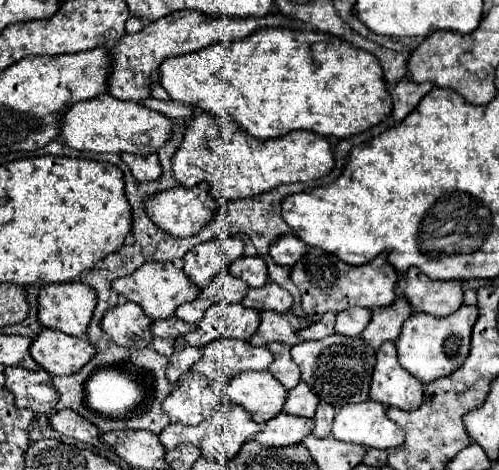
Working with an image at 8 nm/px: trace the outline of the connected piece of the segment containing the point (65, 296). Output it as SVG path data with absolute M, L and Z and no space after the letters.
M83 282L47 284L39 292L37 316L43 328L83 336L97 304L95 290Z

